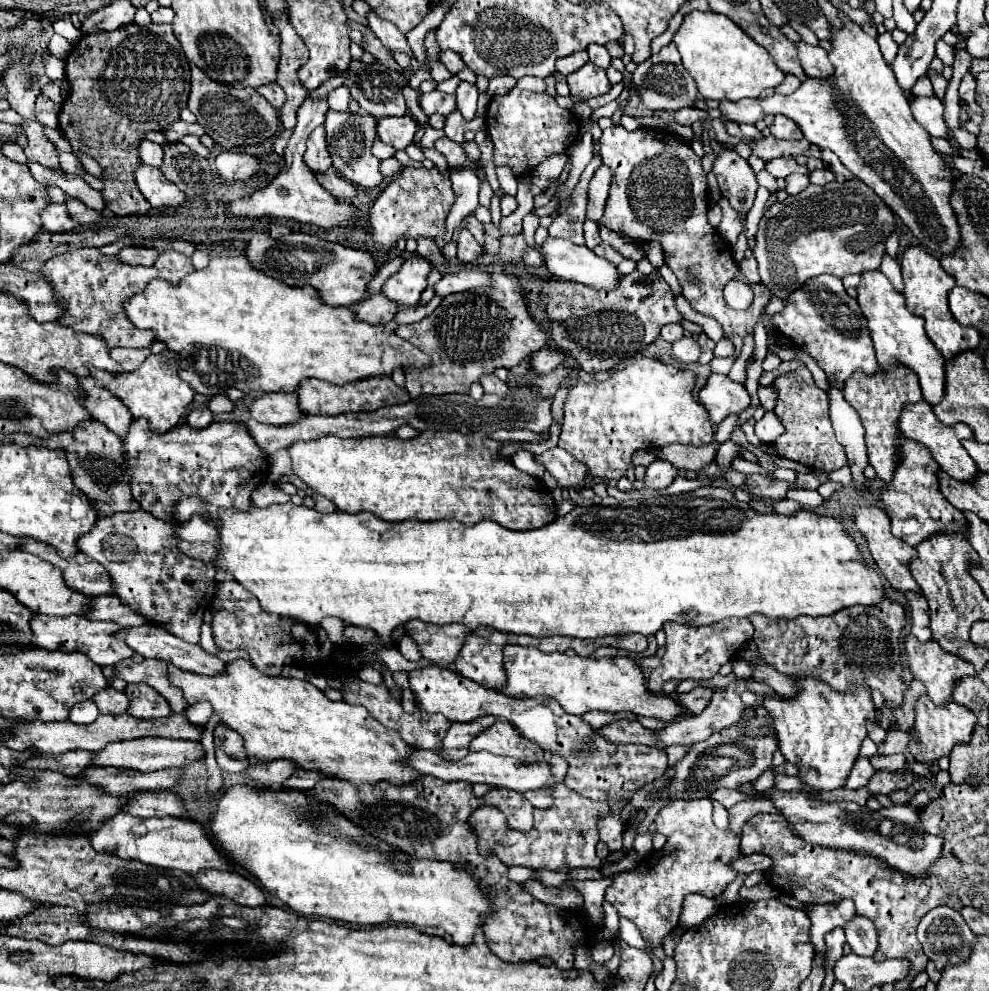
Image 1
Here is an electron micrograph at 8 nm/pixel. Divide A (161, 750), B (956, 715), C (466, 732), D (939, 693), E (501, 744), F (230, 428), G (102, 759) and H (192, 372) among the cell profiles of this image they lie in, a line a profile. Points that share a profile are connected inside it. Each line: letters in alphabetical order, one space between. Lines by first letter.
A G
B
C
D
E
F
H

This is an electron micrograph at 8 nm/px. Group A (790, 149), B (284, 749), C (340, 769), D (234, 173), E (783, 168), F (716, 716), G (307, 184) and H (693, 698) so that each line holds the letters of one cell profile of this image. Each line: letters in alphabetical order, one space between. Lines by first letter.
A
B C
D
E
F
G
H

